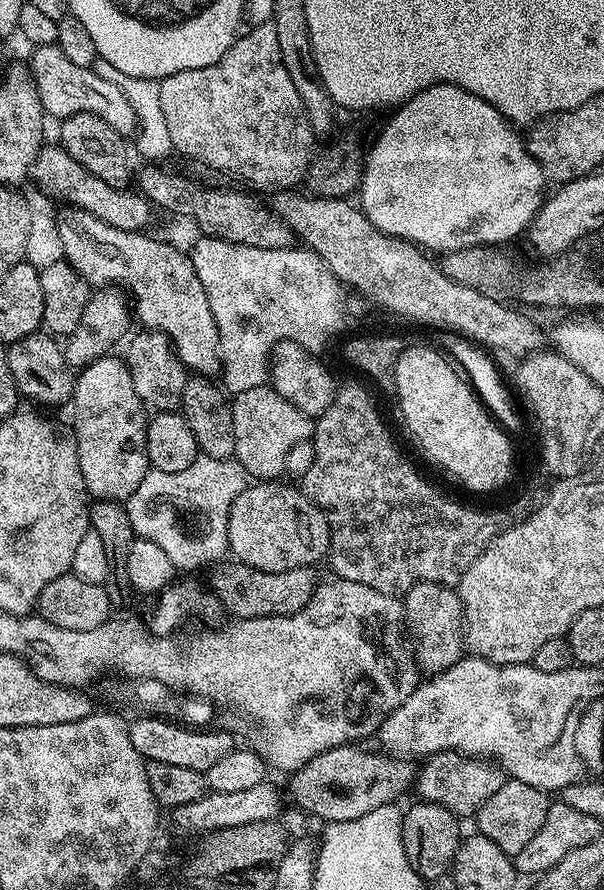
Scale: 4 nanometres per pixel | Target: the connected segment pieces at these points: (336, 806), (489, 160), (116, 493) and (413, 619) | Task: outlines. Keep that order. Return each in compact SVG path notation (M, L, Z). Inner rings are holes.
M353 742L331 748L318 754L318 758L306 762L306 766L302 766L298 772L291 773L292 796L300 803L302 811L317 816L320 822L348 822L350 818L362 818L362 814L370 814L370 810L378 810L378 806L397 803L401 799L399 796L407 788L409 791L413 787L418 772L415 767L411 768L408 765L407 759L384 750L367 752L360 747L364 746Z
M435 84L414 94L393 112L396 113L389 118L388 125L380 132L380 137L367 149L363 180L358 189L359 207L366 214L366 218L370 218L370 222L374 222L374 226L378 226L378 230L391 236L400 236L403 240L411 240L421 249L432 252L436 250L438 254L443 254L460 252L463 248L476 248L479 244L502 246L508 242L506 240L514 239L520 231L521 235L531 225L542 203L542 195L540 196L542 173L535 158L528 155L528 145L522 139L521 133L519 136L516 133L519 131L505 120L501 112L494 110L494 106L490 106L490 102L482 102L482 98L478 98L453 84Z
M116 354L98 358L76 376L70 408L76 411L74 435L78 446L78 466L89 497L127 502L138 490L149 470L146 430L149 417L134 390L130 370ZM145 415L145 416L144 416Z
M447 584L414 585L402 597L402 620L406 625L407 635L408 632L412 635L412 644L416 647L414 656L423 671L425 668L428 674L445 672L461 659L464 607L460 601L460 593L455 587Z

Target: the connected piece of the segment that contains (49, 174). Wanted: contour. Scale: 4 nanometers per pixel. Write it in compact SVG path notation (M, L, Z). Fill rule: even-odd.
M48 142L41 147L38 163L34 168L34 176L40 179L36 179L39 189L52 201L86 210L90 214L94 214L94 218L123 232L136 234L147 229L144 227L147 226L152 212L154 213L153 205L149 204L139 191L115 188L102 182L102 178L90 174L90 170L86 170L86 166L78 163L66 149L61 148L56 142L52 142L52 144Z

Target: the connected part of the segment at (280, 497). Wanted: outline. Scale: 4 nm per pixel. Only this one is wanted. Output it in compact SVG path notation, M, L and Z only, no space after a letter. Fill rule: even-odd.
M252 482L238 494L230 506L228 551L239 563L267 572L319 565L319 560L328 556L328 543L332 537L328 529L328 520L316 505L304 497L299 487L287 488L280 483L284 482Z

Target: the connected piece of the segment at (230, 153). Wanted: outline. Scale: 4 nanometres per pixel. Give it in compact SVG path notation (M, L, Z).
M271 22L259 24L250 34L246 34L240 40L234 42L234 46L214 66L202 66L198 70L182 70L178 74L170 74L167 78L160 81L160 93L162 94L162 114L166 117L166 127L170 130L173 149L184 156L189 156L192 160L201 160L204 164L210 164L222 172L229 172L232 176L237 176L240 180L245 180L248 184L257 184L260 188L267 190L292 190L296 184L305 179L308 168L314 157L312 150L312 139L314 133L310 122L306 118L306 110L302 106L302 98L298 98L298 90L294 87L294 82L282 62L282 50L278 50L278 33L274 31Z

